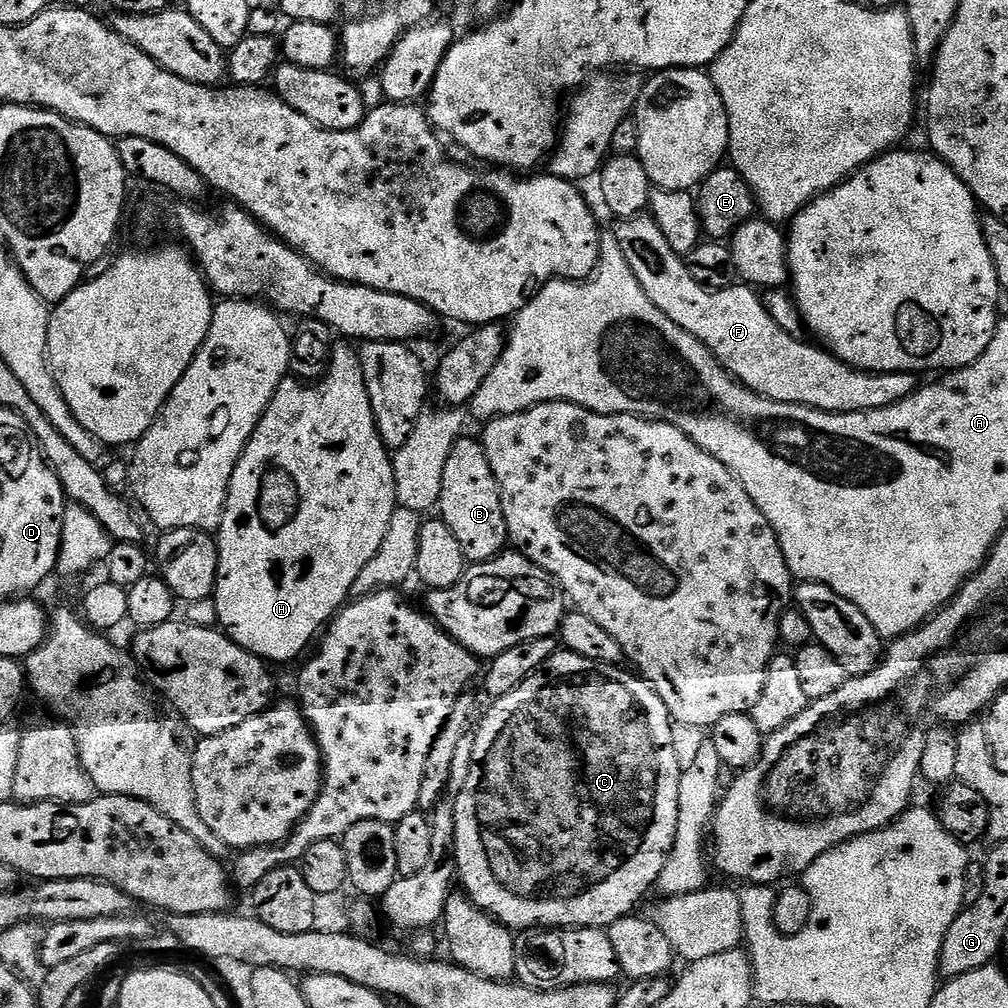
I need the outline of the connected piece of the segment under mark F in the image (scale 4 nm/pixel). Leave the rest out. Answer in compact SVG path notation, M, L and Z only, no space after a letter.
M651 214L632 216L629 220L620 220L617 225L614 235L618 238L618 246L622 246L622 254L626 254L626 262L630 262L630 270L634 270L638 286L646 290L646 298L650 298L650 302L654 302L654 306L658 306L658 310L670 318L670 322L706 345L712 351L712 357L728 371L728 375L751 392L757 392L767 400L801 404L820 412L865 412L894 406L916 391L918 376L915 372L863 372L861 368L843 364L823 347L811 348L803 344L768 313L767 306L756 297L759 296L757 289L743 282L734 283L728 288L707 288L690 278L685 257L670 250L670 242L666 242L662 230L658 230L658 222L654 222Z

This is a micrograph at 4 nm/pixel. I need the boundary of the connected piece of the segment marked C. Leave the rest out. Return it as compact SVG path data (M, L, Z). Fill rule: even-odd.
M557 650L556 653L541 666L537 672L530 674L526 682L519 684L510 694L495 697L491 701L492 709L480 720L480 729L474 732L474 754L472 755L472 765L470 766L470 778L466 778L466 786L462 786L462 794L454 797L456 809L454 810L454 834L456 835L456 870L459 883L469 900L473 900L482 911L493 916L499 924L505 924L506 927L513 930L531 930L534 928L543 928L545 930L555 930L558 928L603 928L618 922L623 916L633 915L640 904L640 899L648 891L657 887L657 880L667 864L668 856L671 854L672 847L675 844L675 832L678 830L679 814L679 780L681 770L674 754L674 738L671 734L673 719L668 714L668 707L662 702L660 695L652 689L651 684L639 675L631 676L628 672L623 672L623 667L615 664L603 664L594 662L590 658L582 658L578 654L567 650Z

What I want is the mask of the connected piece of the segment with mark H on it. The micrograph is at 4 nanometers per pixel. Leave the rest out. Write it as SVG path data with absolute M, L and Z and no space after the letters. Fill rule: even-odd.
M333 351L331 361L319 382L305 382L299 378L283 380L274 398L266 406L250 442L244 447L240 461L236 463L236 469L230 478L224 517L220 523L218 535L215 537L216 549L220 557L218 558L214 601L218 624L224 635L229 636L234 643L242 646L250 654L260 657L265 662L271 662L273 665L274 663L284 664L287 660L294 659L295 656L303 657L304 647L312 639L313 641L317 639L321 629L335 617L352 596L354 578L358 578L358 574L366 570L366 562L370 562L370 558L378 554L378 546L382 546L382 538L386 538L390 518L396 513L397 507L392 456L388 447L382 442L378 434L378 426L374 422L374 410L370 406L370 394L366 390L366 378L362 374L359 351Z

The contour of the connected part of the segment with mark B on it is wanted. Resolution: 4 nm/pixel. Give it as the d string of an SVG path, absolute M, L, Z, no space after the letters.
M465 434L458 442L454 442L454 450L450 450L450 458L446 458L438 516L446 522L446 526L450 526L454 538L458 538L458 546L462 546L465 561L481 564L505 551L509 538L504 517L504 498L494 478L494 470L490 470L483 443L479 439L471 440L470 436Z

